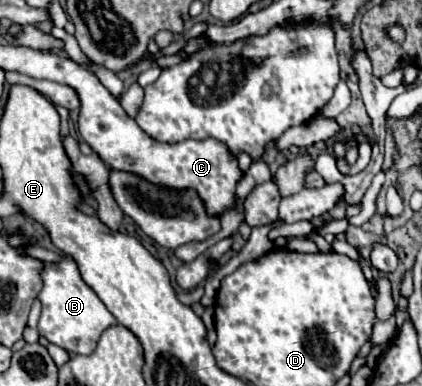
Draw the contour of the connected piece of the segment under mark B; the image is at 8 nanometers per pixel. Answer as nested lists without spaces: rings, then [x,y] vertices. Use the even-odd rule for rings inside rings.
[[[63,256],[59,262],[43,262],[41,280],[43,288],[39,292],[39,300],[43,310],[37,326],[39,334],[45,336],[51,344],[65,348],[69,354],[91,354],[97,346],[101,332],[111,324],[117,324],[113,314],[83,282],[79,268],[71,256]]]

